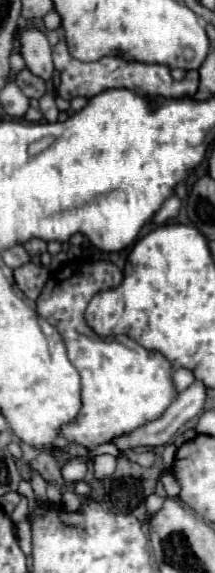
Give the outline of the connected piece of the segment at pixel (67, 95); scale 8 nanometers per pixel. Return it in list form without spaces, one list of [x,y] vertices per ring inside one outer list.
[[[61,39],[55,47],[53,47],[53,63],[55,69],[61,73],[61,83],[59,83],[59,95],[63,99],[73,99],[73,97],[95,97],[107,89],[129,89],[135,91],[137,95],[153,101],[153,99],[185,99],[185,97],[193,97],[199,85],[199,73],[197,71],[189,71],[187,77],[183,81],[175,81],[171,77],[171,69],[167,65],[149,65],[149,63],[135,63],[135,61],[127,61],[123,57],[103,57],[99,61],[91,61],[91,63],[83,63],[73,59],[67,53],[67,45]]]

